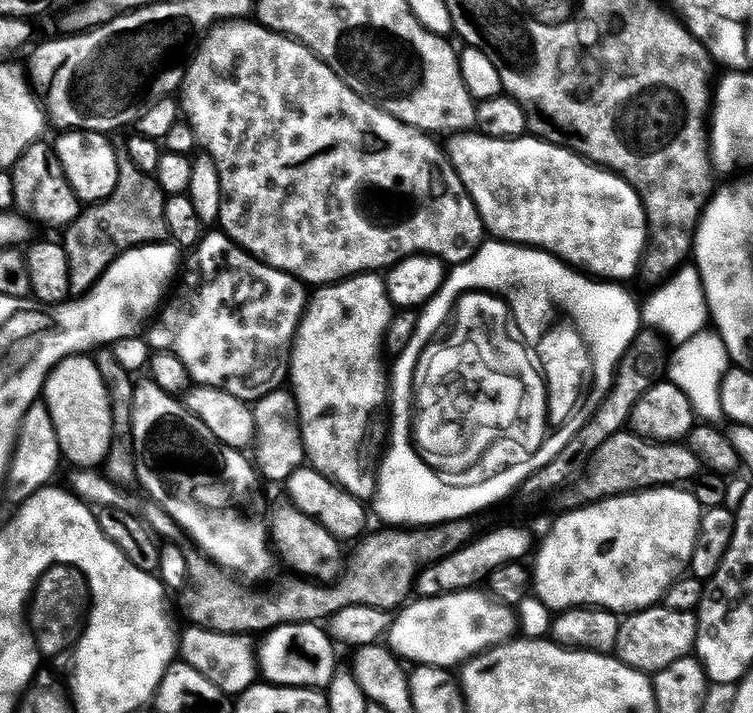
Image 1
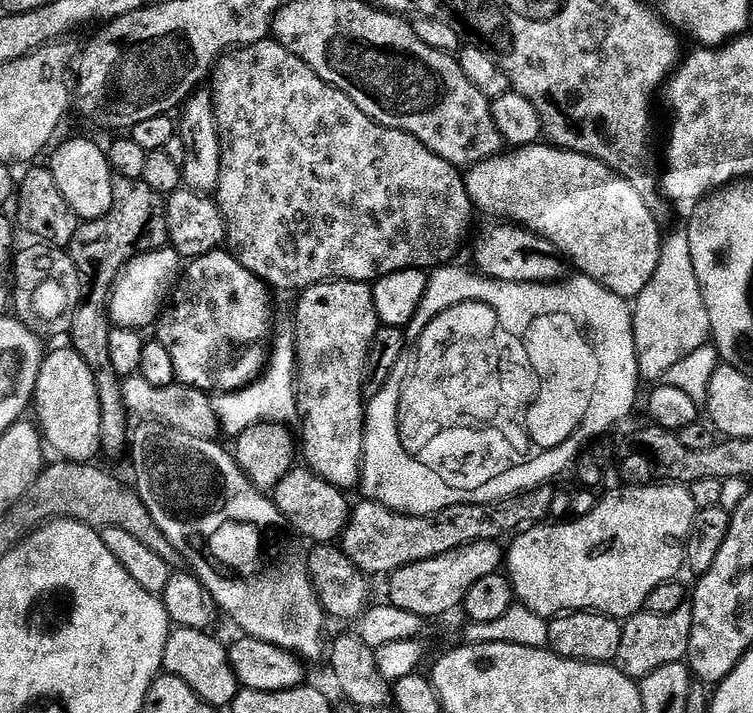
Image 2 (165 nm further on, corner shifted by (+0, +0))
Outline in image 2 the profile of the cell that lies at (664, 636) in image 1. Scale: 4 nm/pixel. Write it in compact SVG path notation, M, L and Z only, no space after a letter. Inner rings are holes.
M685 602L673 613L658 614L650 611L629 616L622 624L622 642L618 642L618 654L614 661L622 674L637 682L644 680L662 666L681 663L688 655L692 606Z

